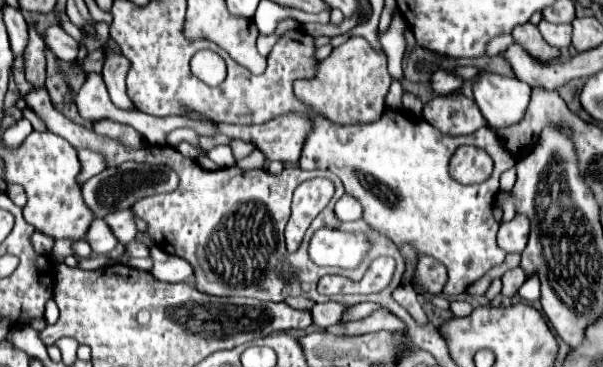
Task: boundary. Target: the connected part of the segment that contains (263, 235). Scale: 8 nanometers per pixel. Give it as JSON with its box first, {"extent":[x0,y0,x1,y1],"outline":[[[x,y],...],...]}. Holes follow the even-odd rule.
{"extent":[25,89,369,303],"outline":[[[33,89],[27,97],[25,97],[27,105],[47,123],[47,129],[65,137],[73,147],[89,147],[93,151],[99,151],[107,157],[107,165],[121,165],[127,159],[135,159],[135,161],[165,161],[167,165],[171,165],[177,175],[179,175],[179,187],[173,193],[161,193],[161,195],[153,195],[147,199],[141,199],[139,203],[135,203],[133,211],[137,213],[137,217],[145,219],[149,223],[149,233],[155,241],[155,245],[163,247],[163,251],[169,251],[171,255],[183,257],[185,261],[191,263],[191,267],[195,269],[195,287],[199,291],[205,291],[209,295],[217,295],[217,297],[255,297],[261,301],[285,301],[285,297],[293,295],[293,297],[305,297],[311,299],[315,303],[327,303],[329,299],[317,293],[317,281],[325,275],[325,273],[339,273],[339,269],[327,269],[327,267],[317,267],[309,261],[307,255],[307,243],[313,235],[313,231],[317,231],[319,227],[337,227],[337,229],[351,229],[351,231],[369,231],[367,223],[361,221],[353,221],[353,223],[343,223],[337,219],[333,207],[337,203],[337,199],[345,193],[343,191],[343,183],[339,181],[337,175],[329,173],[329,171],[303,171],[301,167],[285,167],[279,175],[271,175],[263,169],[241,169],[237,165],[233,167],[223,167],[217,171],[207,171],[201,169],[199,163],[195,159],[183,157],[177,149],[169,147],[169,145],[149,145],[143,143],[143,147],[127,147],[123,141],[107,137],[97,133],[93,127],[85,127],[81,123],[75,123],[71,119],[67,119],[63,113],[59,113],[51,99],[47,89]],[[313,177],[327,177],[333,181],[335,185],[335,195],[331,199],[331,203],[315,217],[310,227],[303,237],[299,249],[295,253],[289,253],[285,247],[285,237],[283,237],[283,229],[289,221],[289,213],[291,213],[291,197],[297,185],[301,185],[307,179]]]}

